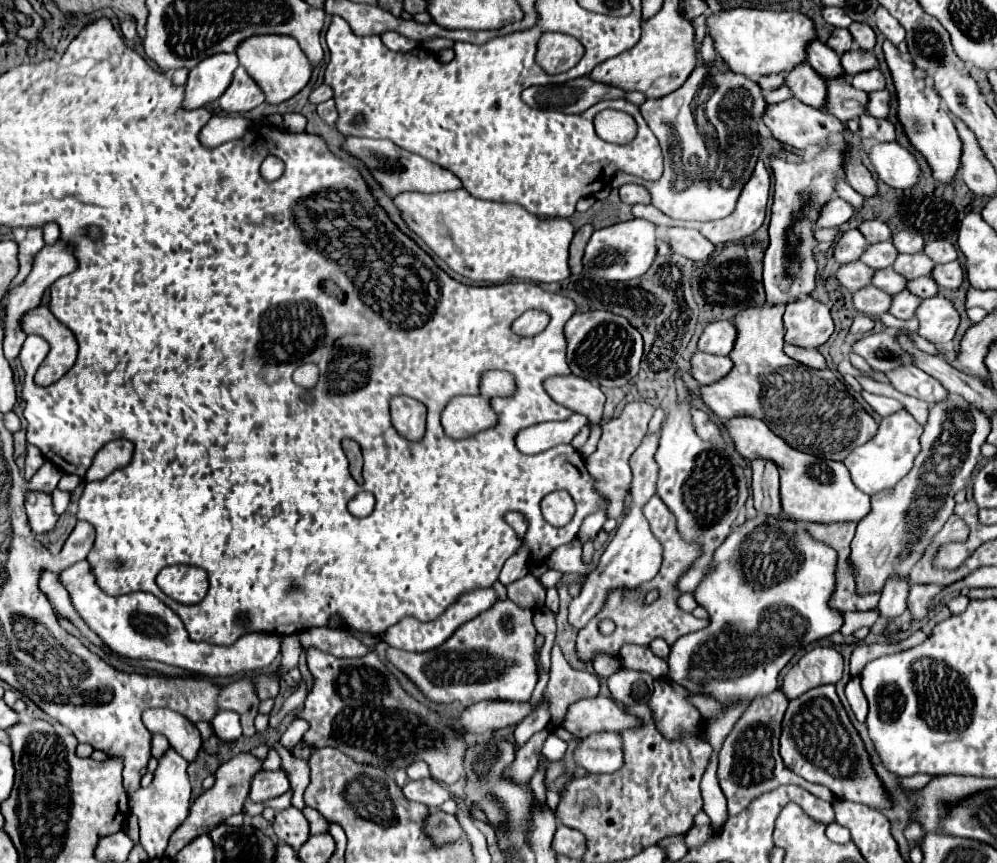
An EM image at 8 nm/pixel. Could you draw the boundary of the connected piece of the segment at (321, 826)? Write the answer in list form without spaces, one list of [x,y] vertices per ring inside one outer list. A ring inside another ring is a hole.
[[[305,807],[303,813],[305,813],[305,817],[307,817],[309,825],[311,825],[311,833],[313,833],[313,835],[317,835],[317,833],[329,833],[329,823],[327,823],[315,809]]]

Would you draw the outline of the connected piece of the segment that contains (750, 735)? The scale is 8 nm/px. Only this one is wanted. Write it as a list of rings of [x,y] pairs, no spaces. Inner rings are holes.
[[[773,691],[771,695],[753,699],[749,709],[743,713],[743,717],[737,721],[737,725],[725,739],[723,749],[719,751],[717,775],[719,775],[719,785],[729,803],[729,815],[737,815],[737,813],[745,811],[747,805],[755,797],[763,795],[765,791],[771,791],[779,785],[789,785],[789,783],[807,789],[809,793],[813,793],[819,799],[825,799],[825,801],[835,799],[827,787],[809,783],[809,781],[793,775],[791,769],[785,769],[785,765],[779,757],[777,745],[779,745],[779,735],[781,735],[781,719],[787,709],[787,703],[789,701],[785,701],[785,697],[781,697],[781,691]]]

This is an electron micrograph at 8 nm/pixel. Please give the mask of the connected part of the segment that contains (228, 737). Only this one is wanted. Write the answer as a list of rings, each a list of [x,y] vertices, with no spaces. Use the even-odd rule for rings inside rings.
[[[219,711],[217,717],[213,719],[213,729],[225,741],[235,741],[241,737],[239,717],[233,711]]]

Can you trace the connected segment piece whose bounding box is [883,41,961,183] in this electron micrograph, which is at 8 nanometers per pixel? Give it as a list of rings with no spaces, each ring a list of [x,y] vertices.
[[[891,41],[883,43],[883,53],[897,89],[897,99],[899,99],[899,121],[903,123],[903,129],[909,137],[909,141],[913,143],[913,147],[917,151],[921,151],[925,155],[925,159],[929,161],[933,175],[943,181],[949,183],[953,179],[953,175],[957,173],[959,165],[961,165],[961,139],[957,135],[957,129],[949,117],[947,111],[941,109],[941,97],[935,91],[935,87],[929,83],[929,79],[921,79],[915,77],[915,65],[909,61],[903,61],[897,47]]]

